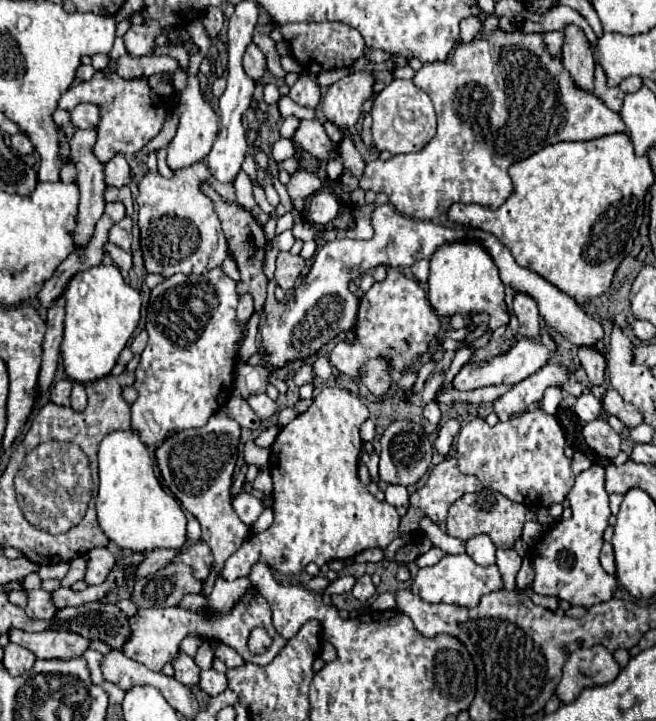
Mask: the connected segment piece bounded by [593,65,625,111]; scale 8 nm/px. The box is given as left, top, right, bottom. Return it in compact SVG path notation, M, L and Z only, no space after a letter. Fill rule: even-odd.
M595 65L595 87L593 93L613 111L619 111L623 105L623 97L625 93L619 87L609 87L607 85L607 75L603 71L601 65Z

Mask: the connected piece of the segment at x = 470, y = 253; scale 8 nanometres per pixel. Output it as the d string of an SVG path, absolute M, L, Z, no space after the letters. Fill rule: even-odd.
M461 239L461 241L447 241L437 247L431 257L431 271L429 271L429 303L437 311L437 315L451 317L451 315L465 315L469 311L475 313L489 313L489 327L497 329L509 323L509 313L505 307L505 291L503 283L497 273L497 265L493 263L489 251L477 239Z

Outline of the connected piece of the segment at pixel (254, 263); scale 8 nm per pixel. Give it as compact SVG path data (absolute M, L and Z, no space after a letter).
M207 181L201 183L201 193L207 195L215 207L215 213L221 221L225 239L229 243L229 253L235 259L239 271L241 271L241 279L237 283L237 293L239 295L251 295L253 303L255 303L255 311L261 311L265 305L265 295L267 295L267 277L263 271L263 263L265 263L265 251L267 251L267 239L263 233L263 227L257 223L257 219L253 217L253 213L249 209L245 209L243 205L239 205L237 201L227 203Z

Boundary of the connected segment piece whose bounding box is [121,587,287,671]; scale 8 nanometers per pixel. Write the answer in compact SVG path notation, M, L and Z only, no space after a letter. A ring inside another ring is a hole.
M249 587L245 591L245 595L227 613L211 611L211 609L191 611L191 609L183 609L183 607L139 607L137 613L133 617L129 617L129 629L131 629L129 639L123 643L121 651L129 659L143 663L151 671L161 671L165 663L173 663L179 653L181 641L189 635L197 635L209 643L223 643L223 645L235 649L245 661L255 663L255 665L269 665L279 655L279 651L287 645L287 639L283 639L271 623L271 607L269 607L267 599L255 587ZM255 627L267 629L267 633L273 637L273 645L263 655L253 655L247 649L249 633Z

